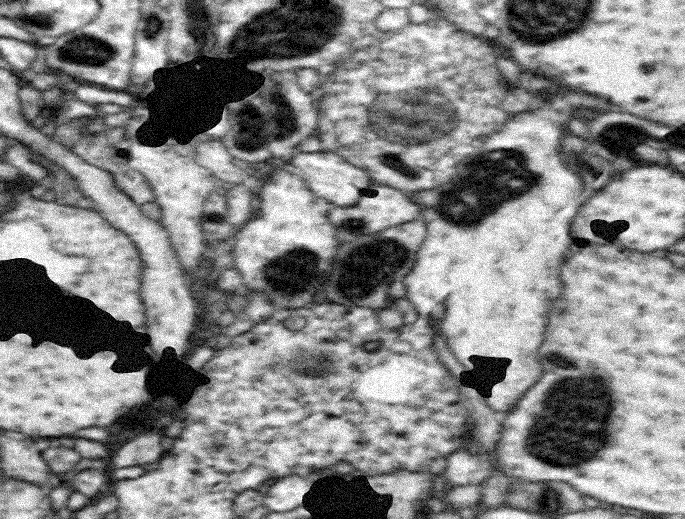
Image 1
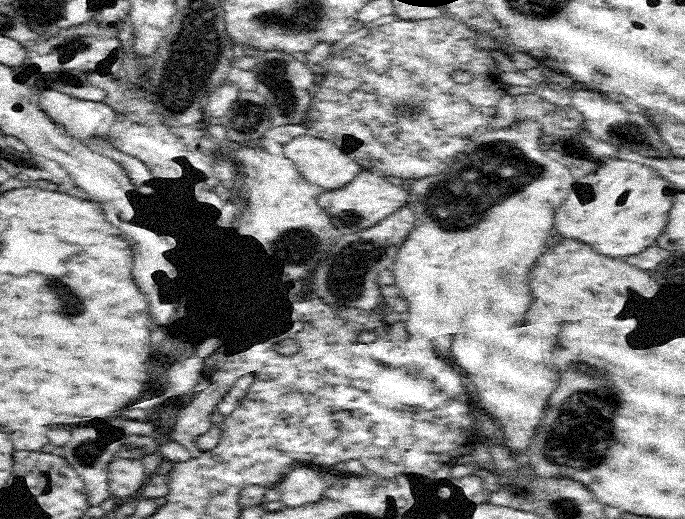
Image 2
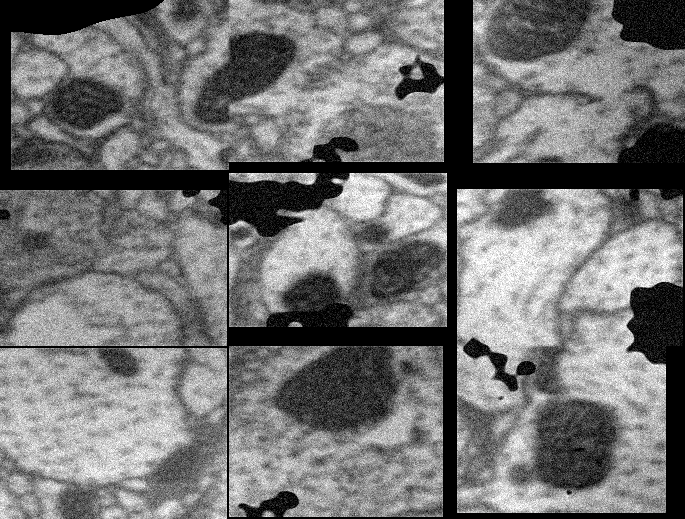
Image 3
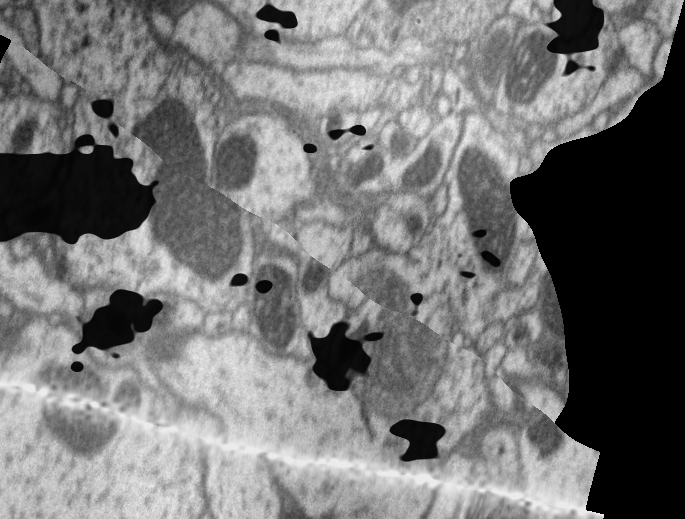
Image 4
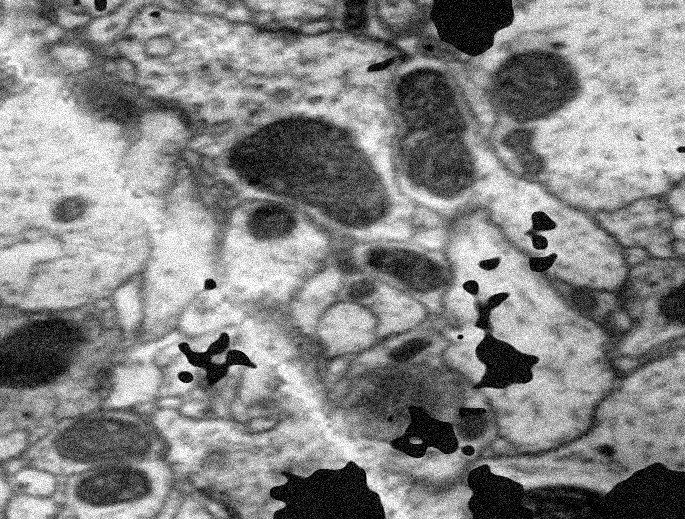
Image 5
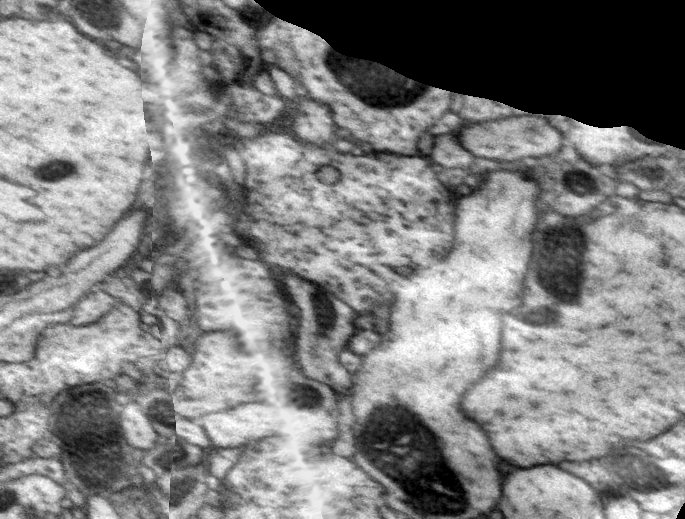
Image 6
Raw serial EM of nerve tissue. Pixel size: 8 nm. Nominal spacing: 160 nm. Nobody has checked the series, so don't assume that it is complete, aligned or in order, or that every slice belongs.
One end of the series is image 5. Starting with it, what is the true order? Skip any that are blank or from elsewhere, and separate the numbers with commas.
5, 4, 3, 1, 2, 6

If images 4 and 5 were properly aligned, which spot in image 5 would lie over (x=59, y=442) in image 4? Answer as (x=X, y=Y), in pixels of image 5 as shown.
(x=576, y=68)

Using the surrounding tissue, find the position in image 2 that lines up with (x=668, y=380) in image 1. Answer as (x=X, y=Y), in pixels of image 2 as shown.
(x=676, y=387)

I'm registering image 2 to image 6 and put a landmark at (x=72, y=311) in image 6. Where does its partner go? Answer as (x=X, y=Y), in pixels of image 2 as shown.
(x=132, y=167)

